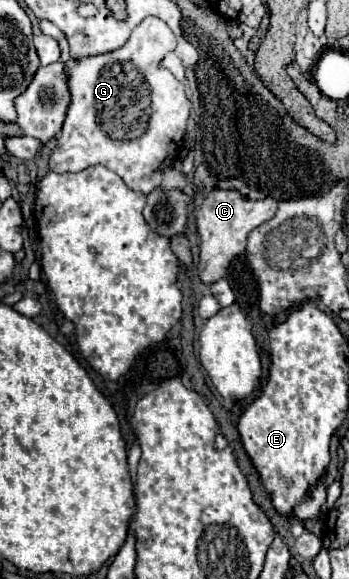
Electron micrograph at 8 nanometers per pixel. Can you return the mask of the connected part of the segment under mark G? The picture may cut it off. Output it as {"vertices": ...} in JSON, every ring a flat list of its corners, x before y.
{"vertices":[[147,17,141,25,133,29,129,41,109,55,95,55,89,59,77,61,69,67,69,89,71,89,71,105,57,139,57,149,51,155,49,167,51,171,83,171,89,165,105,165,115,171,129,189,141,191,149,195,153,187,161,185,163,171,167,165,171,167,177,151,183,143,185,125,189,117,189,99,185,95,185,85,179,83,167,69,159,67,165,53,173,51,177,39,165,21,157,17]]}

